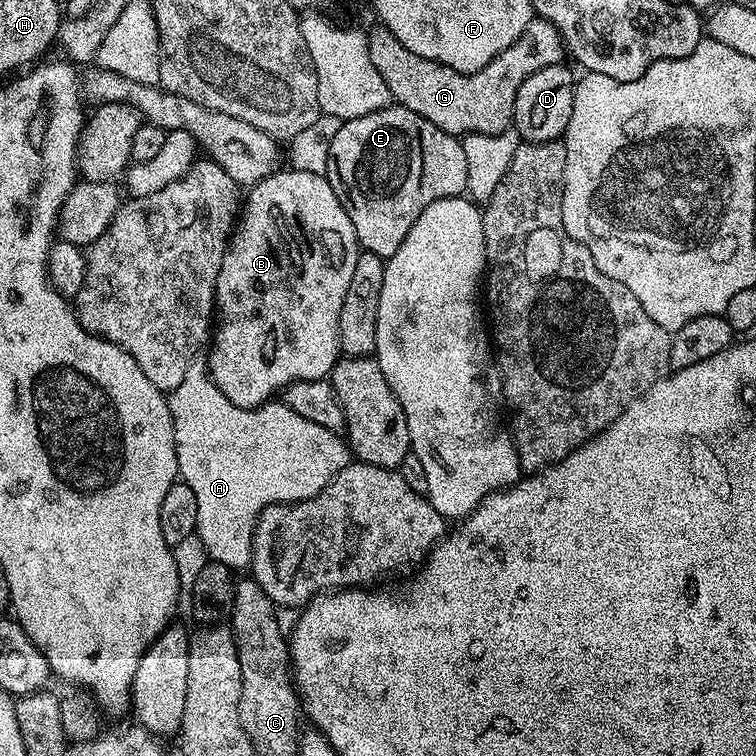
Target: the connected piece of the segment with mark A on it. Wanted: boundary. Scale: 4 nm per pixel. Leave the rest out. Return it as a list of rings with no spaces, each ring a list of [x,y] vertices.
[[[197,358],[192,361],[186,370],[186,378],[182,378],[182,383],[168,396],[168,409],[172,415],[172,425],[174,426],[174,442],[176,443],[176,457],[180,467],[179,479],[190,490],[194,490],[194,499],[198,501],[198,522],[196,523],[195,535],[200,536],[200,544],[208,551],[207,559],[214,563],[222,563],[233,570],[239,568],[247,569],[252,562],[252,536],[256,532],[256,520],[262,514],[264,508],[269,508],[271,504],[293,504],[306,498],[314,498],[314,494],[322,491],[327,484],[332,481],[337,474],[350,462],[350,449],[343,435],[326,430],[326,426],[318,426],[318,422],[310,422],[310,418],[302,418],[302,414],[294,414],[283,402],[269,402],[260,405],[258,408],[243,408],[234,406],[222,390],[208,375],[208,366],[203,359]]]

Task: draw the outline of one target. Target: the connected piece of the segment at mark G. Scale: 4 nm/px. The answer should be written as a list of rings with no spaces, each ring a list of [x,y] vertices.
[[[533,18],[530,26],[522,30],[522,38],[518,38],[518,42],[502,50],[498,58],[477,72],[450,70],[450,66],[442,62],[422,58],[406,50],[406,46],[402,46],[402,42],[398,42],[398,38],[394,38],[394,34],[383,26],[371,29],[368,56],[378,74],[382,74],[382,82],[386,82],[392,100],[399,107],[414,110],[414,114],[434,122],[438,130],[446,130],[446,134],[460,138],[470,132],[497,136],[509,131],[513,127],[516,91],[522,82],[526,82],[530,74],[546,70],[546,66],[561,63],[565,59],[566,49],[557,28],[550,22]]]

